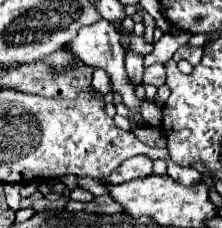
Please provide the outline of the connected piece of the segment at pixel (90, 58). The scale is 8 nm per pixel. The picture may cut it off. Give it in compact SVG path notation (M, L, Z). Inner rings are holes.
M101 19L99 23L91 25L91 27L83 27L79 31L79 35L67 45L71 47L71 51L75 51L75 57L77 59L83 59L83 63L95 67L95 69L105 69L109 75L111 75L111 81L113 81L113 87L115 91L123 97L123 103L129 107L129 109L135 109L139 111L139 105L141 105L141 99L135 97L135 87L127 83L127 73L125 73L125 51L119 43L119 31L115 29L113 23Z

